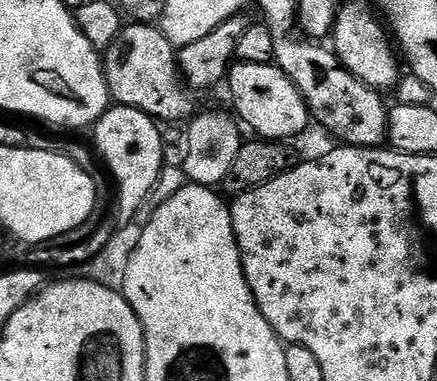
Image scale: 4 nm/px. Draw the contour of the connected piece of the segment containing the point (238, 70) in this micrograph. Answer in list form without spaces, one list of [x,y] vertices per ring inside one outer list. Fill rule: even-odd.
[[[237,62],[229,67],[228,86],[236,117],[246,127],[249,125],[258,139],[293,140],[296,134],[311,126],[311,115],[299,88],[295,88],[295,84],[276,64]]]

